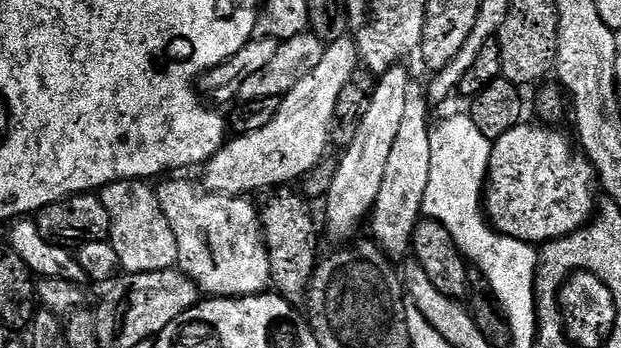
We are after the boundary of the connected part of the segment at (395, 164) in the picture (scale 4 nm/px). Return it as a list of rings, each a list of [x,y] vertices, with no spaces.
[[[414,84],[406,92],[406,113],[398,128],[398,137],[390,151],[390,160],[386,160],[386,176],[382,176],[382,188],[378,192],[376,207],[370,215],[372,234],[377,246],[393,260],[400,260],[412,249],[414,228],[419,224],[424,208],[426,184],[430,184],[430,121],[428,122],[430,103],[423,85]]]

